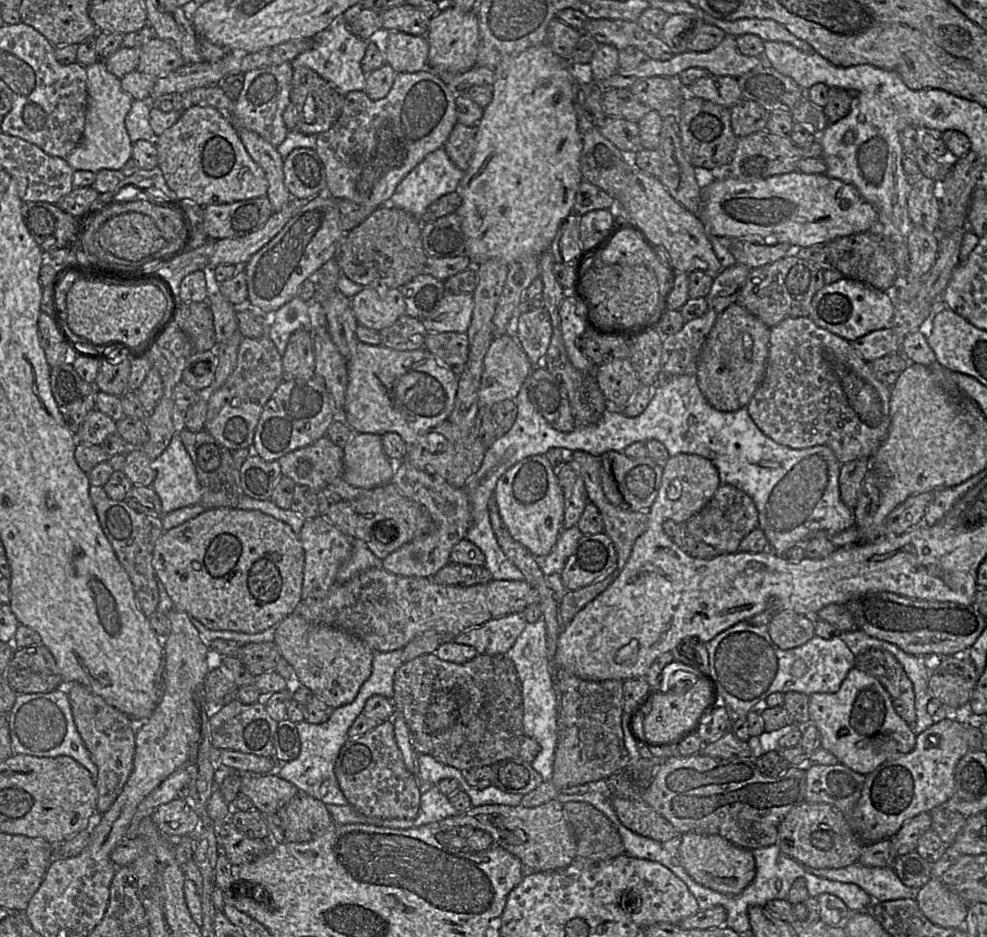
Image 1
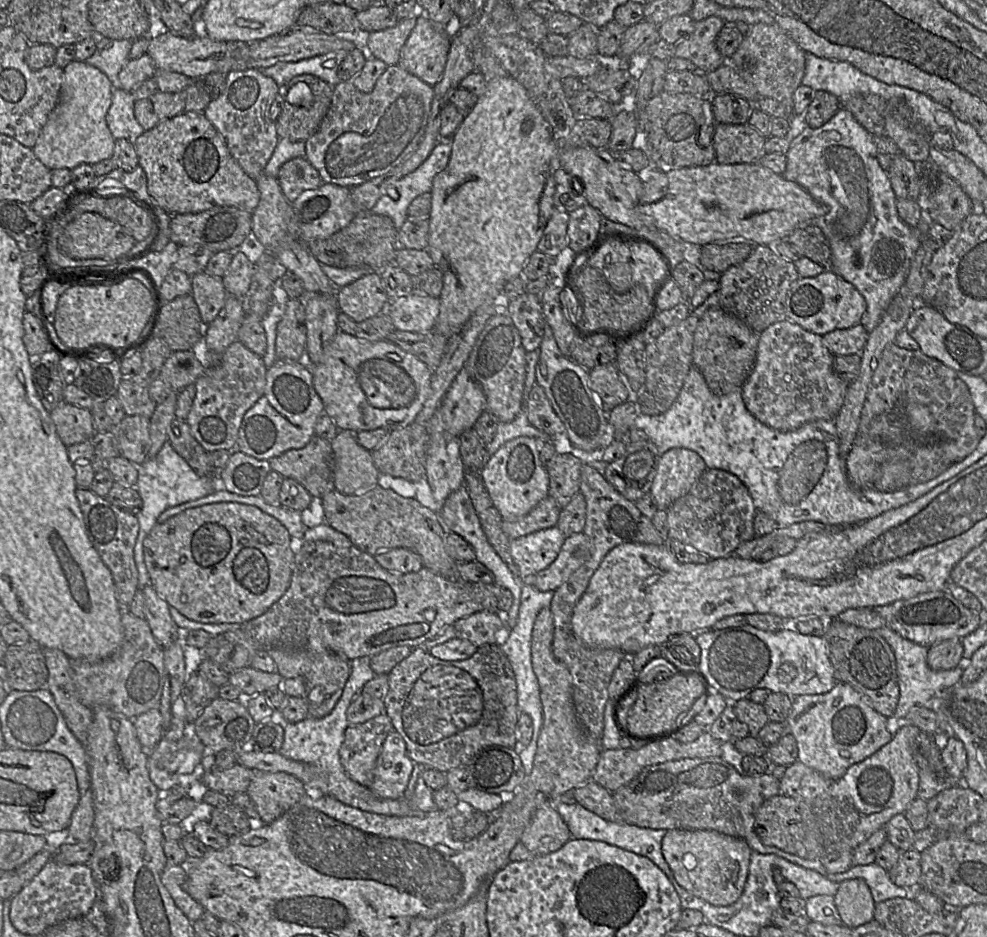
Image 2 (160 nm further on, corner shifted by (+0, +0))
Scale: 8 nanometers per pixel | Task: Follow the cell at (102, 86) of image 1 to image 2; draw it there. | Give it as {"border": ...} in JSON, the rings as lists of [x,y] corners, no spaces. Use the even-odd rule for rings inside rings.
{"border":[[[74,60],[63,68],[63,72],[58,103],[31,150],[50,170],[72,170],[81,164],[90,165],[110,159],[116,139],[107,126],[106,114],[115,86],[102,71],[85,61]]]}

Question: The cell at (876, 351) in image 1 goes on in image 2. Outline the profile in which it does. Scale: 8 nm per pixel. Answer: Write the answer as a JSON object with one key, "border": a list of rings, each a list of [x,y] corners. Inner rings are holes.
{"border":[[[861,325],[837,329],[822,336],[824,345],[835,356],[861,355],[870,333]]]}

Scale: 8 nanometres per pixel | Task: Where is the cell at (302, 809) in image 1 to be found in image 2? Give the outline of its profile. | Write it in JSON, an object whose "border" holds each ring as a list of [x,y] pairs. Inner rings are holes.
{"border":[[[256,772],[246,793],[253,801],[261,822],[270,824],[307,795],[308,790],[291,774]]]}

